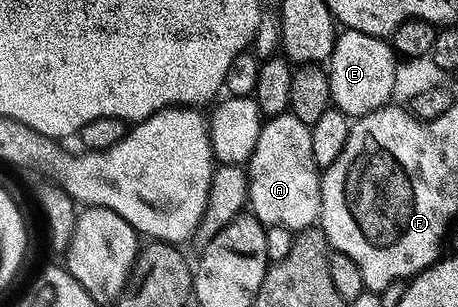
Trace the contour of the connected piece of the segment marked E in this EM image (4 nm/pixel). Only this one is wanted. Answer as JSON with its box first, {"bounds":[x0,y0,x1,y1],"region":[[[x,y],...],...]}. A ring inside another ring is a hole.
{"bounds":[326,27,398,119],"region":[[[348,27],[341,30],[337,36],[331,57],[326,64],[328,80],[330,81],[331,104],[343,112],[350,119],[365,116],[387,106],[394,96],[394,77],[398,59],[391,44],[385,39],[376,38],[370,31],[356,27]]]}

